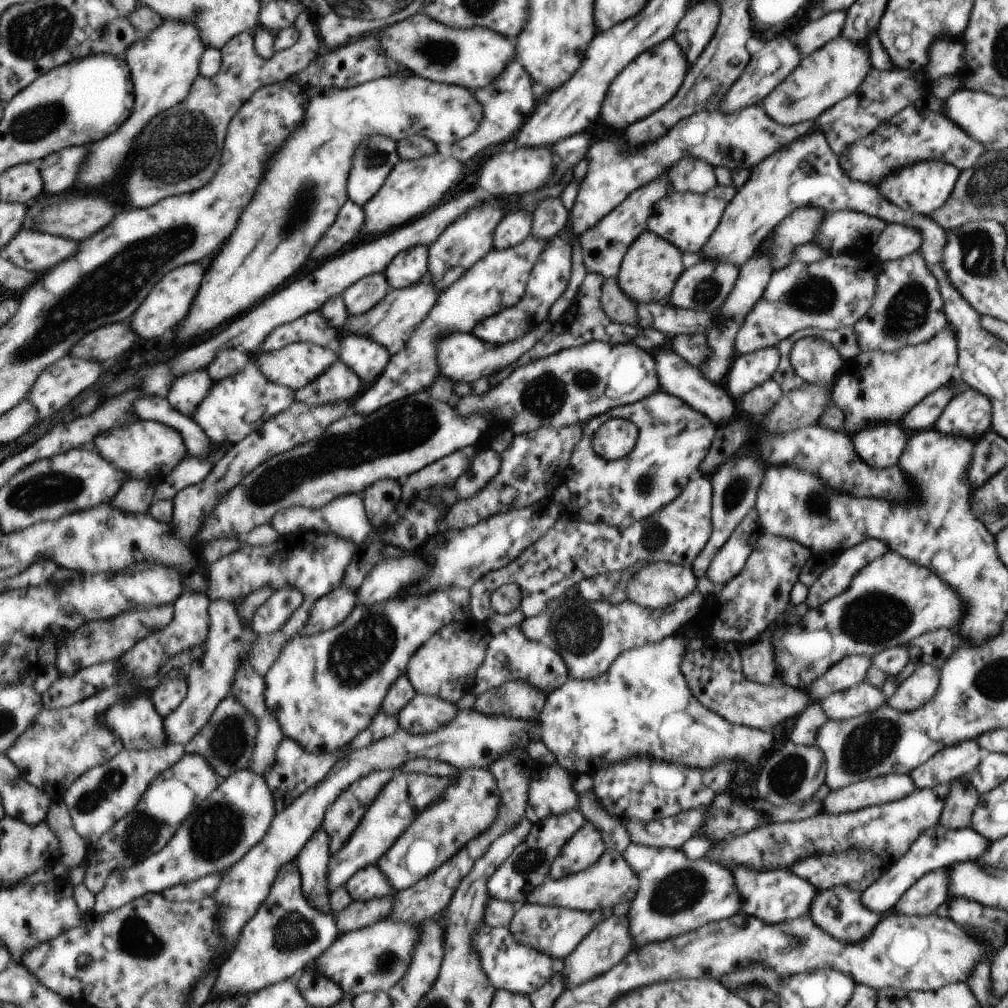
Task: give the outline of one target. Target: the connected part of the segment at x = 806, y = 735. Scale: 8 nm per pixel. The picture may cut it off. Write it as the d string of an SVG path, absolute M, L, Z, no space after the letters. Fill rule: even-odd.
M813 702L801 715L797 716L790 736L796 745L811 746L814 744L817 730L827 722L828 716L819 702Z

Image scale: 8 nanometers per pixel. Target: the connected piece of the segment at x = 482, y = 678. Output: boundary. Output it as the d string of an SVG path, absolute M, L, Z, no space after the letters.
M518 625L506 628L495 636L489 636L486 647L485 662L475 675L475 688L471 693L480 695L501 686L510 680L522 680L531 683L545 694L561 686L569 680L569 670L564 660L545 641L529 640Z

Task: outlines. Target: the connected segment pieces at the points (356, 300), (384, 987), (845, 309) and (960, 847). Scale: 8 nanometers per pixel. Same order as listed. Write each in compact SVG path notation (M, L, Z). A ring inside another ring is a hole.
M383 273L369 275L347 287L342 294L348 316L363 315L388 294L389 284Z
M385 918L369 926L341 933L308 967L315 966L324 977L339 983L351 998L362 992L387 992L407 970L414 942L420 933L419 927L421 925L414 927Z
M848 253L809 264L793 260L770 274L766 290L738 328L734 338L735 355L775 347L804 328L834 331L839 327L853 327L870 310L875 294L875 272L861 266L857 258L849 258Z
M937 824L929 830L923 831L901 859L886 864L880 878L876 878L861 893L862 904L865 908L880 916L888 914L897 906L901 896L923 875L937 869L947 869L955 863L977 861L986 851L988 844L989 841L986 841L979 833L976 833L969 827L964 829L947 829L942 824Z

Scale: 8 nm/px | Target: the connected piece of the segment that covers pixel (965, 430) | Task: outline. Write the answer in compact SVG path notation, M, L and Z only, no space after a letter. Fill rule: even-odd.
M967 388L967 392L963 391L959 396L951 398L945 405L934 422L933 428L951 436L968 437L969 439L982 438L990 430L991 418L993 418L993 412L989 400L977 394L977 391L973 392L973 389Z

